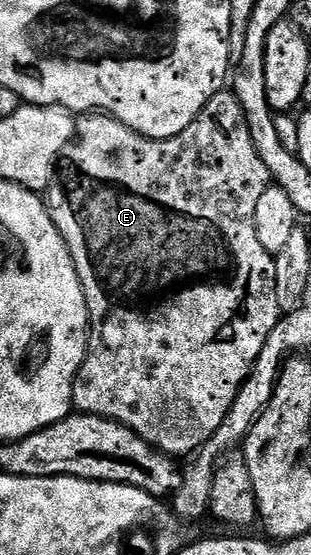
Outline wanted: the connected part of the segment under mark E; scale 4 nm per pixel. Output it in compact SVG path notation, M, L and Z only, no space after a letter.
M232 90L216 91L207 105L203 105L199 117L195 117L195 121L191 121L183 133L170 139L148 139L146 135L132 131L104 113L85 113L77 119L73 139L61 151L57 173L44 192L43 202L55 229L59 229L71 253L85 294L85 304L89 307L89 349L73 382L73 405L80 414L98 415L122 423L143 437L143 441L170 457L192 456L200 452L207 440L217 432L219 425L223 425L267 337L277 328L277 321L283 315L276 296L274 256L259 245L259 233L255 233L255 205L259 205L259 197L263 197L270 186L269 170L255 149L243 105L239 105L239 97Z

